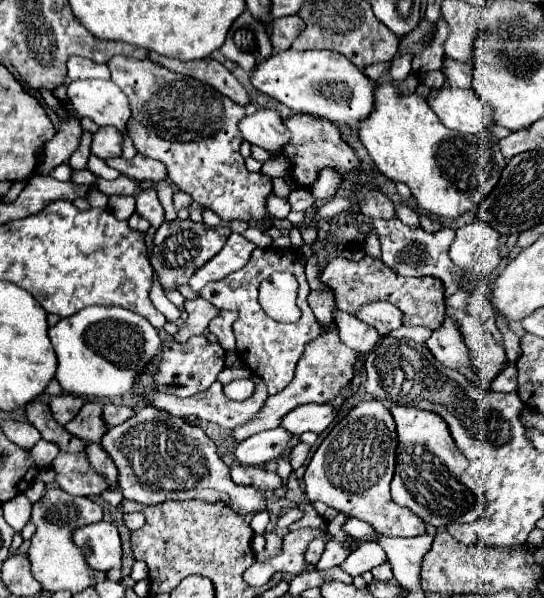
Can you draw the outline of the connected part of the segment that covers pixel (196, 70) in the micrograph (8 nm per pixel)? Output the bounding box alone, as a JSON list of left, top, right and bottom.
[148,52,250,104]

